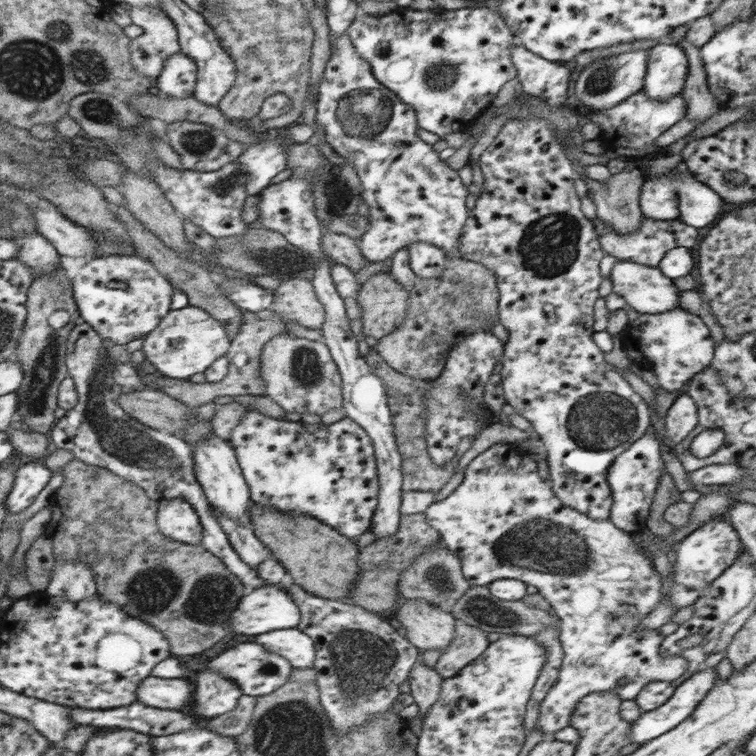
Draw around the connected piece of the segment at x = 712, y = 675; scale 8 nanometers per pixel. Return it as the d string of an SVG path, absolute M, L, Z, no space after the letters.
M716 667L701 669L691 677L688 677L676 687L674 694L664 704L660 705L660 708L644 712L637 720L632 722L632 726L630 726L630 744L635 743L640 746L640 744L644 744L648 740L650 741L664 734L664 732L669 732L672 728L676 728L676 725L684 722L688 716L692 716L696 706L706 698L708 690L714 686L714 682L718 677Z

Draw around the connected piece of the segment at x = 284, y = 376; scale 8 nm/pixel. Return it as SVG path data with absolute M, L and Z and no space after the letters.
M282 333L266 345L262 354L262 375L268 381L266 394L288 412L309 412L322 416L332 408L342 408L342 378L336 363L332 351L323 340Z

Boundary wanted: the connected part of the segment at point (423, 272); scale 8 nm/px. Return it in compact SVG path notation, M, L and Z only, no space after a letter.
M414 242L405 247L410 253L410 268L417 278L440 278L448 264L446 250L430 242Z

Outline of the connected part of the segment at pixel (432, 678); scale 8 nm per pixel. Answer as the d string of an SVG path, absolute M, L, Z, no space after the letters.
M422 659L412 670L410 677L410 689L415 703L419 706L419 715L426 716L430 708L438 698L442 690L442 675L434 668L423 666Z

